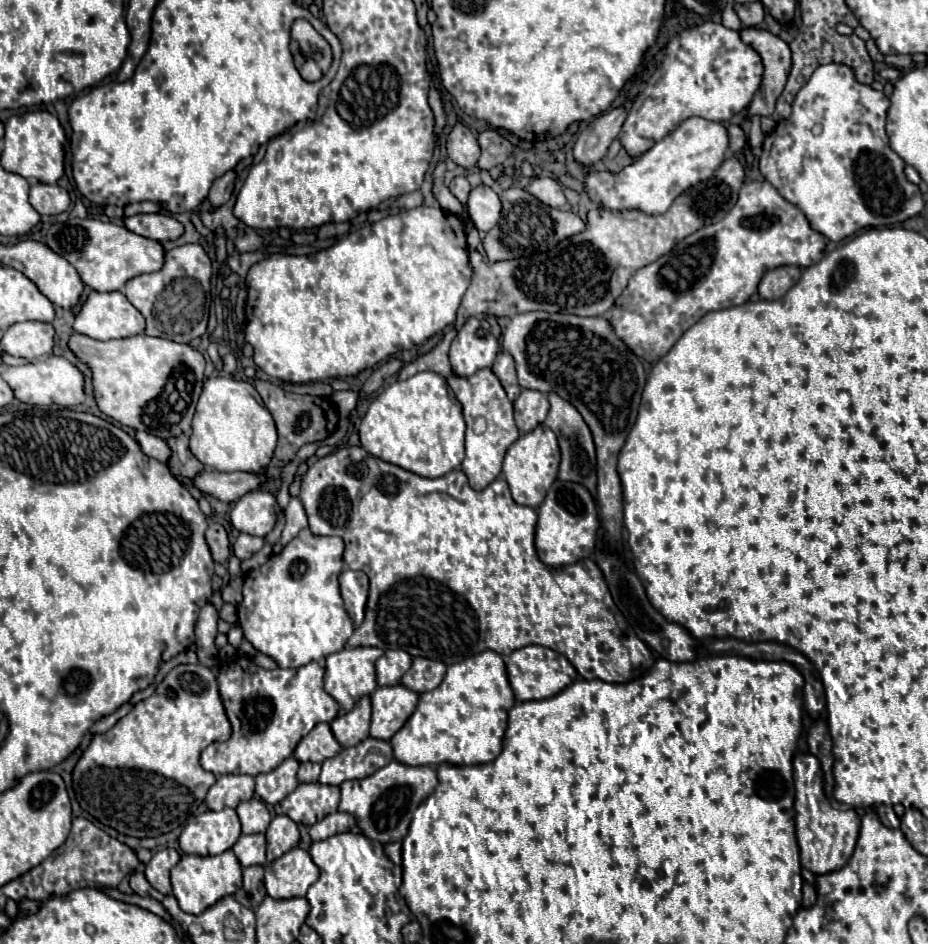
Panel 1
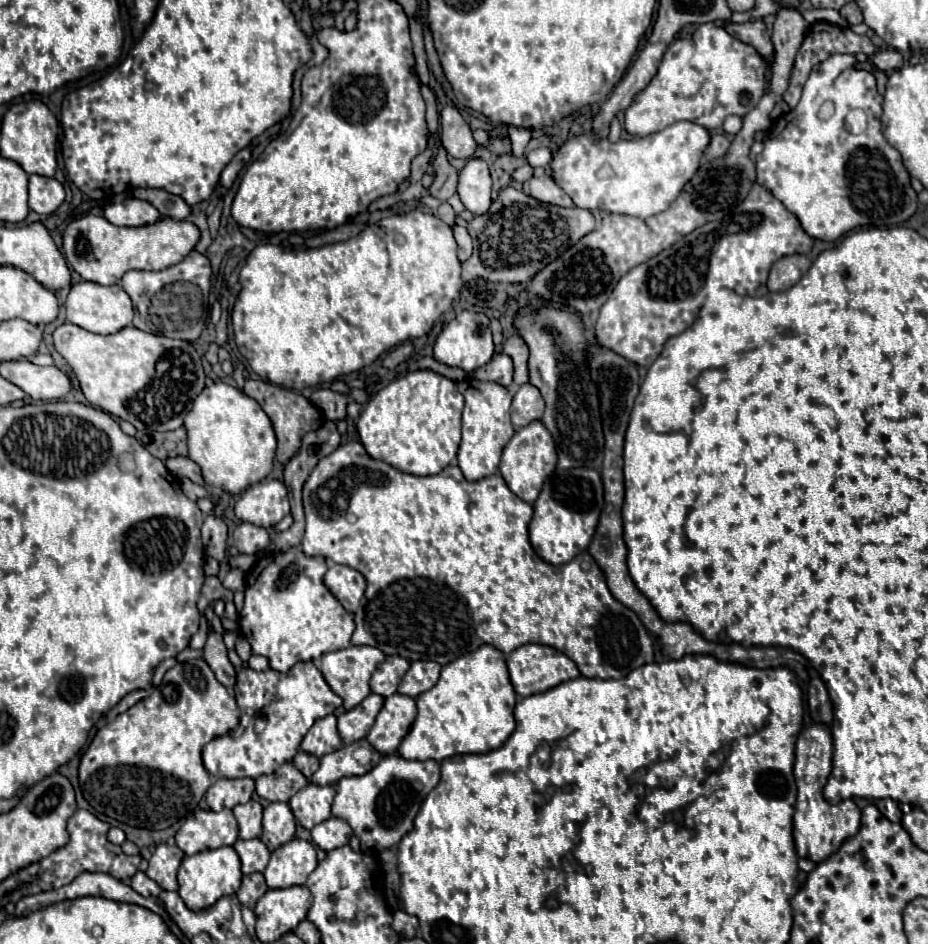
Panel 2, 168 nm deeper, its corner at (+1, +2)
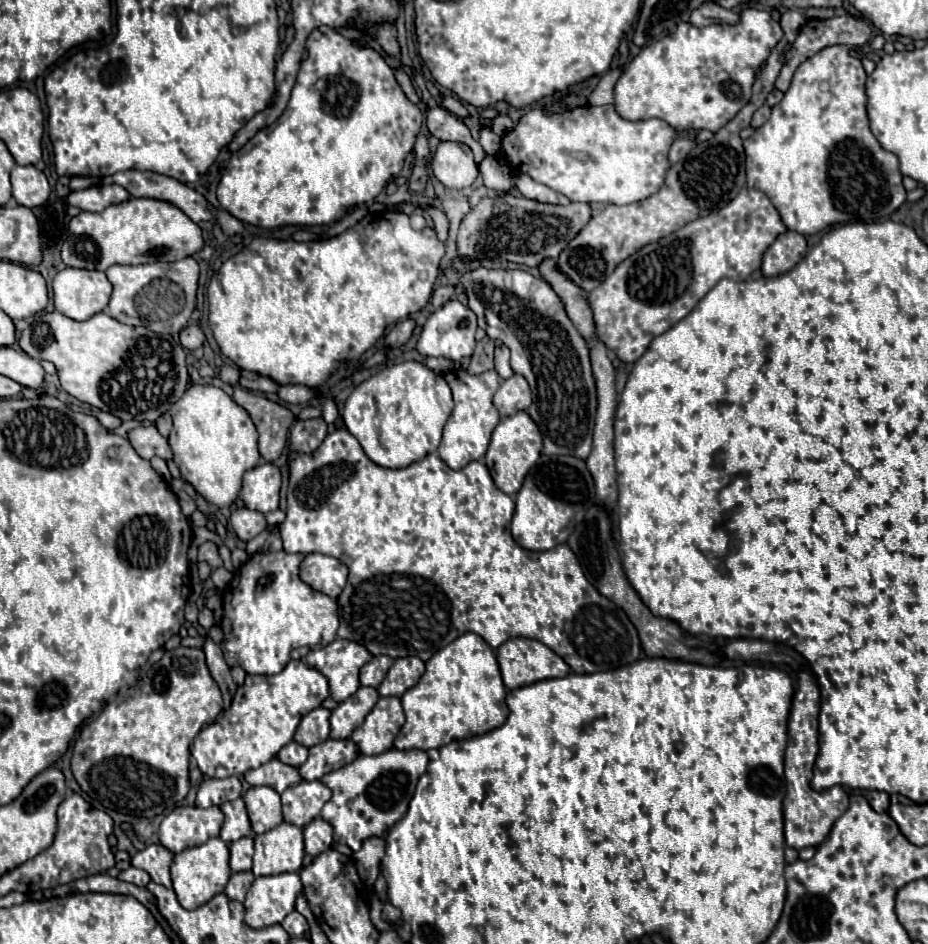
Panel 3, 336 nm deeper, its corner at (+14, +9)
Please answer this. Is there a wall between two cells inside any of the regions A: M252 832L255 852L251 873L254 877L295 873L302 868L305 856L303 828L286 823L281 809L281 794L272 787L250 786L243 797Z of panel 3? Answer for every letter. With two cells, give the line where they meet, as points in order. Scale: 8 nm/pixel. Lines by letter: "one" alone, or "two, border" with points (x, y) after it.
A: two, border (283, 821), (274, 828), (254, 836)

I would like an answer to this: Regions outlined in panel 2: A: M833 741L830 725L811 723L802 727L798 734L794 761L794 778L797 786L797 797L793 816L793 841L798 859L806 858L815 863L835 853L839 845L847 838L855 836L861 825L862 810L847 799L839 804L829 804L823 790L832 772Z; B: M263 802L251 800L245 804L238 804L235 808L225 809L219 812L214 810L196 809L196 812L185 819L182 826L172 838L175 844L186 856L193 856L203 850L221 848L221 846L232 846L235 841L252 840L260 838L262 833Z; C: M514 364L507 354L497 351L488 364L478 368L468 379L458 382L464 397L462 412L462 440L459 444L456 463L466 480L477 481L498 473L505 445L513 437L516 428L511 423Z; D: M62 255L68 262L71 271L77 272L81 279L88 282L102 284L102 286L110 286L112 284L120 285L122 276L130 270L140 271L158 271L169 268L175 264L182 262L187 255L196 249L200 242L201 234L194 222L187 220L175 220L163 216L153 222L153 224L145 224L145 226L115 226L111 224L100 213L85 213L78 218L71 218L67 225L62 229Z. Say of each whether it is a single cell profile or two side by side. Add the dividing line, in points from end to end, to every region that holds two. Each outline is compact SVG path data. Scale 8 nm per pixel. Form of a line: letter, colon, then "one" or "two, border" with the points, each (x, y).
A: one
B: two, border (232, 809), (232, 814), (237, 823), (238, 838)
C: two, border (473, 375), (476, 379), (482, 381), (492, 380), (510, 389)
D: one

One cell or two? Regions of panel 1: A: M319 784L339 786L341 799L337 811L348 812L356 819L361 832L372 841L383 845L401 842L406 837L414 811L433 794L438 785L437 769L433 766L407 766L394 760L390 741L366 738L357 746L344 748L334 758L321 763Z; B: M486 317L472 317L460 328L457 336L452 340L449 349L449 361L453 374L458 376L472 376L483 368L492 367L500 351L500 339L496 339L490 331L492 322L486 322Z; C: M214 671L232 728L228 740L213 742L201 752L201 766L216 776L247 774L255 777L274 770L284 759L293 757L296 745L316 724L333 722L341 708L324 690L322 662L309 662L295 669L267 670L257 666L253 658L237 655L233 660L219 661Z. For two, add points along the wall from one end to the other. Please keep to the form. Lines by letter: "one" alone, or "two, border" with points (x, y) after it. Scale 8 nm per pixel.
A: two, border (393, 760), (380, 767), (374, 773), (363, 778), (346, 780), (339, 786)
B: one
C: one

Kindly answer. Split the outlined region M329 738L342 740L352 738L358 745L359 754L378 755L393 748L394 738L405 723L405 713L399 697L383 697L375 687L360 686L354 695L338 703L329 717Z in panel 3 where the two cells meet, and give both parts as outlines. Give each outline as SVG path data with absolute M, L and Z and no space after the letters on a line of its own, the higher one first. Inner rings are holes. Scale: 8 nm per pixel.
M360 686L354 695L338 703L338 706L331 710L329 717L329 738L334 740L351 738L354 729L364 722L366 715L370 713L380 697L377 688Z
M381 696L351 738L358 745L359 754L378 755L393 748L394 738L404 723L401 698Z

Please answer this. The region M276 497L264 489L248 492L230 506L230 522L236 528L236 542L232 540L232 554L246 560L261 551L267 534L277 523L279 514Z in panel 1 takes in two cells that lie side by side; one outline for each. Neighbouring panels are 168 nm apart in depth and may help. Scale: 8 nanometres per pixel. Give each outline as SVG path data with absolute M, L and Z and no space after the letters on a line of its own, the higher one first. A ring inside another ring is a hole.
M264 489L248 492L230 506L230 522L236 534L245 533L266 539L277 523L279 514L276 497Z
M239 533L236 534L236 542L232 540L232 554L239 560L246 560L261 551L265 539L256 536L250 536L250 534Z

